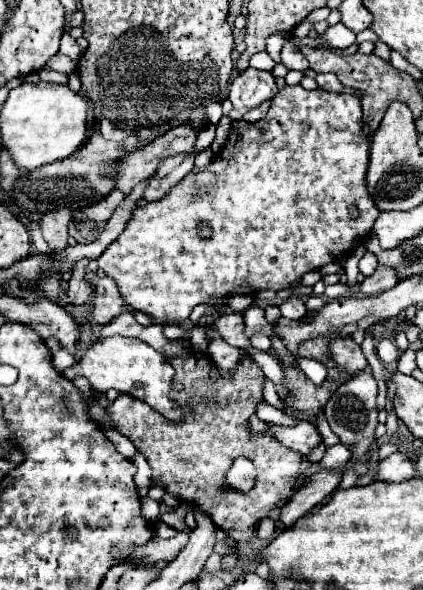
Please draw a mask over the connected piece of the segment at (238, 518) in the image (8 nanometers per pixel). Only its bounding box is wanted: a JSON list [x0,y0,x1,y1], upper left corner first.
[108,350,304,542]

